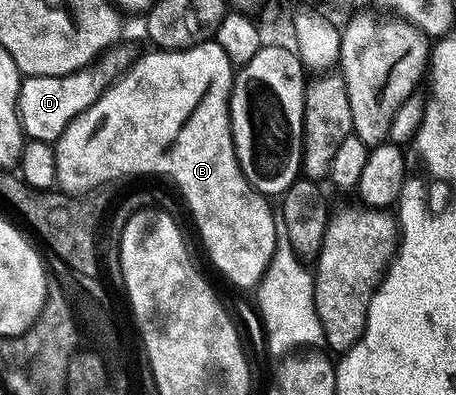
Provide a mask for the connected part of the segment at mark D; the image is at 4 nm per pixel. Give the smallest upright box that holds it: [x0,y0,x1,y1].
[17,44,135,143]

